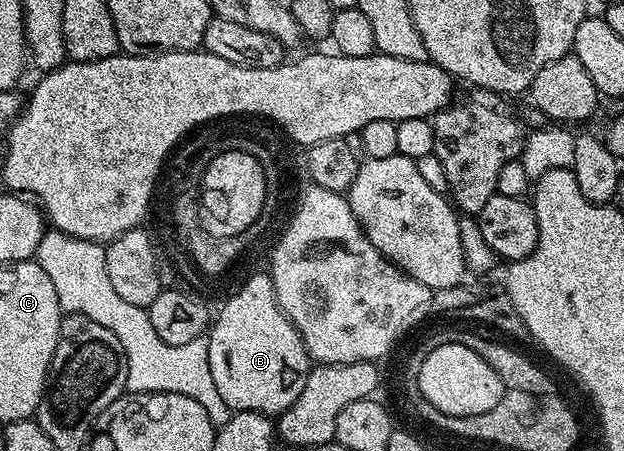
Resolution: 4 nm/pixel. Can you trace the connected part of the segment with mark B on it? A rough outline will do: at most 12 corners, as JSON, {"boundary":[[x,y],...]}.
{"boundary":[[246,279],[208,331],[231,412],[277,417],[312,360],[300,333]]}

